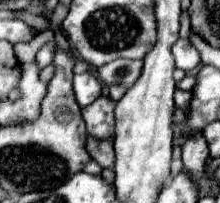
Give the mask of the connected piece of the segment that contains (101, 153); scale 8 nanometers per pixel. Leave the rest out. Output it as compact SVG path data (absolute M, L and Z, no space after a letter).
M88 136L88 140L86 140L88 154L102 168L114 168L114 148L112 148L112 142L114 140L94 140L92 136Z

